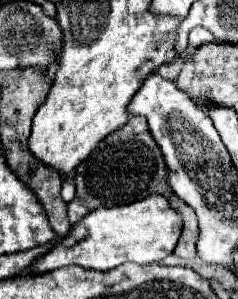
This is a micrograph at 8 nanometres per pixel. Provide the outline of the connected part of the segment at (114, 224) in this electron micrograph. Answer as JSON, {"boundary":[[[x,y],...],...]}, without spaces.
{"boundary":[[[159,194],[143,198],[125,206],[101,206],[89,212],[81,222],[73,224],[69,234],[63,236],[47,254],[39,256],[27,274],[45,274],[61,266],[85,266],[95,270],[113,270],[123,262],[149,264],[161,262],[169,256],[181,234],[181,216],[171,210],[169,202]]]}

